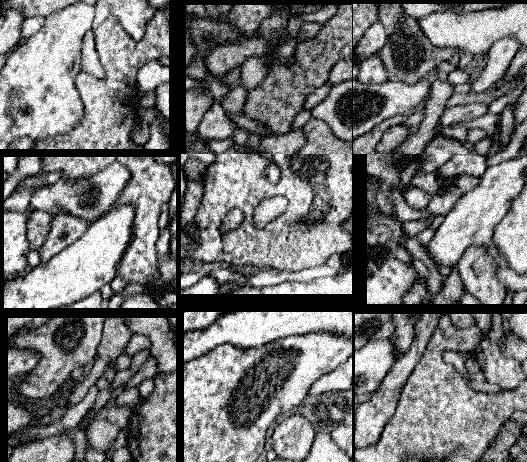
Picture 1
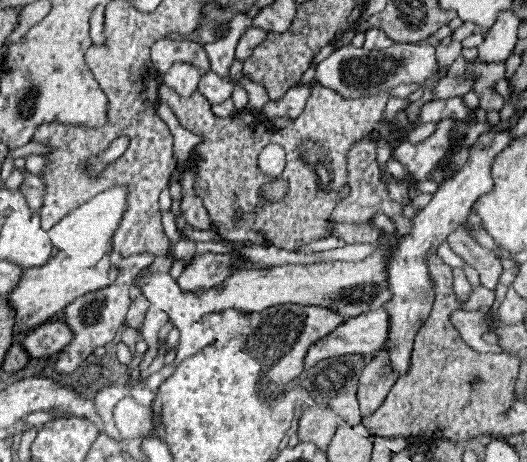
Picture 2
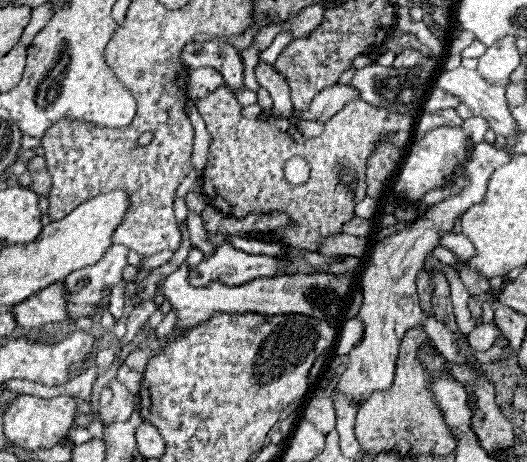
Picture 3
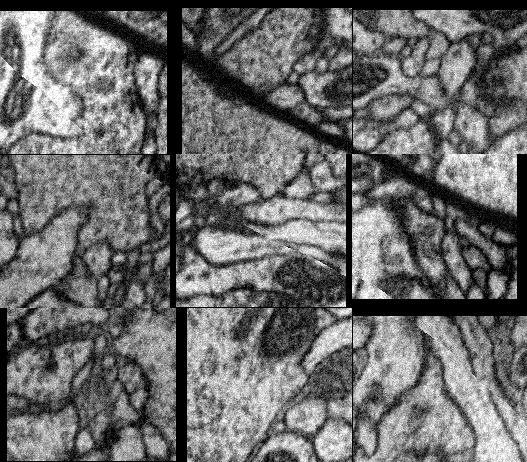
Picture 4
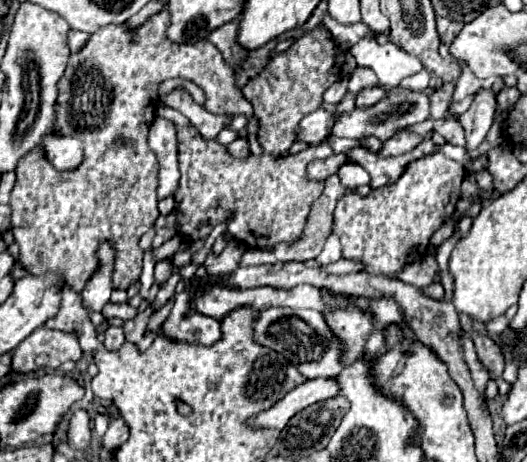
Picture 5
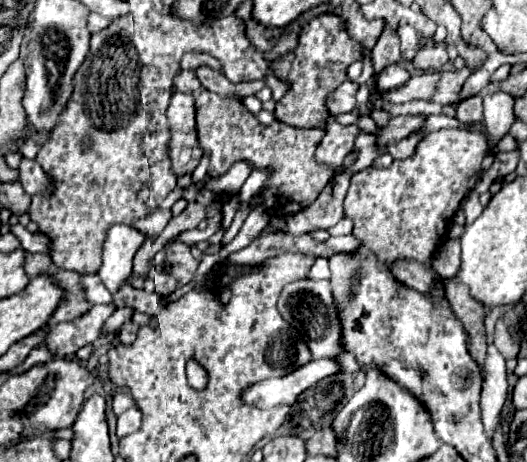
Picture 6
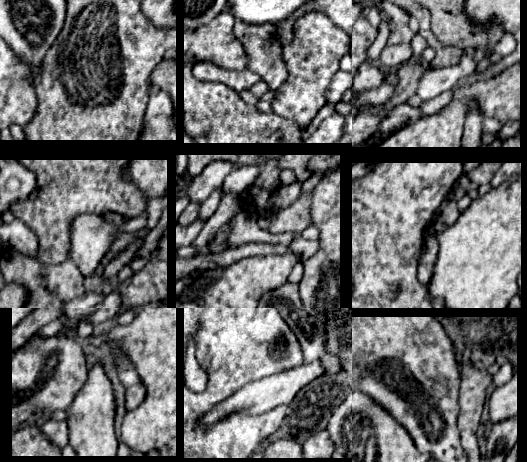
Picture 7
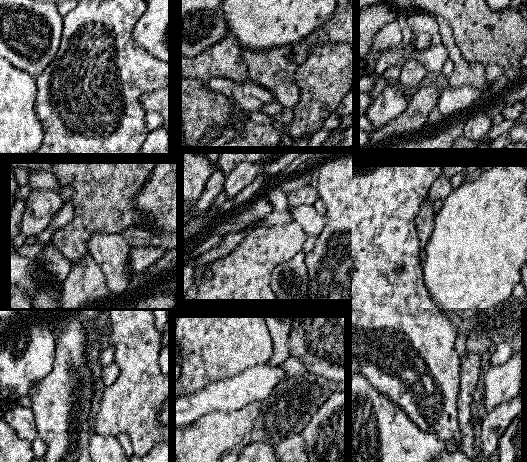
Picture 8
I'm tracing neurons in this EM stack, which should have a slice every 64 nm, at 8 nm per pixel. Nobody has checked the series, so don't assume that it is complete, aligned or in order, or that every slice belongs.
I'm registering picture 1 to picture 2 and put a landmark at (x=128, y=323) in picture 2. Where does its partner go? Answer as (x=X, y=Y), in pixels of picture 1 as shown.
(x=105, y=343)

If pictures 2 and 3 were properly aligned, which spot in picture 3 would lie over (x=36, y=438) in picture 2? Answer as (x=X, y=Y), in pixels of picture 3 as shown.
(x=13, y=410)

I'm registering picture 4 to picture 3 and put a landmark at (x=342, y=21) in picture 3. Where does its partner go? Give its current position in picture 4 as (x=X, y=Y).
(x=277, y=30)

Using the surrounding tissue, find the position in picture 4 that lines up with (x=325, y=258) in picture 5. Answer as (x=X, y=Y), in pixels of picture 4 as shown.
(x=311, y=189)

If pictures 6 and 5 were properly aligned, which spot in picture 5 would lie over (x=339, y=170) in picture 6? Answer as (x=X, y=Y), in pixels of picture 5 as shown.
(x=320, y=195)

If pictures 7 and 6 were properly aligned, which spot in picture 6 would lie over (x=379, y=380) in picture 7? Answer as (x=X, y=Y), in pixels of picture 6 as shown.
(x=400, y=369)

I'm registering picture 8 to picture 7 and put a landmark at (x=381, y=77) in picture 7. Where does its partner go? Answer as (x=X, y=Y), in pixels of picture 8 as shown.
(x=407, y=95)

